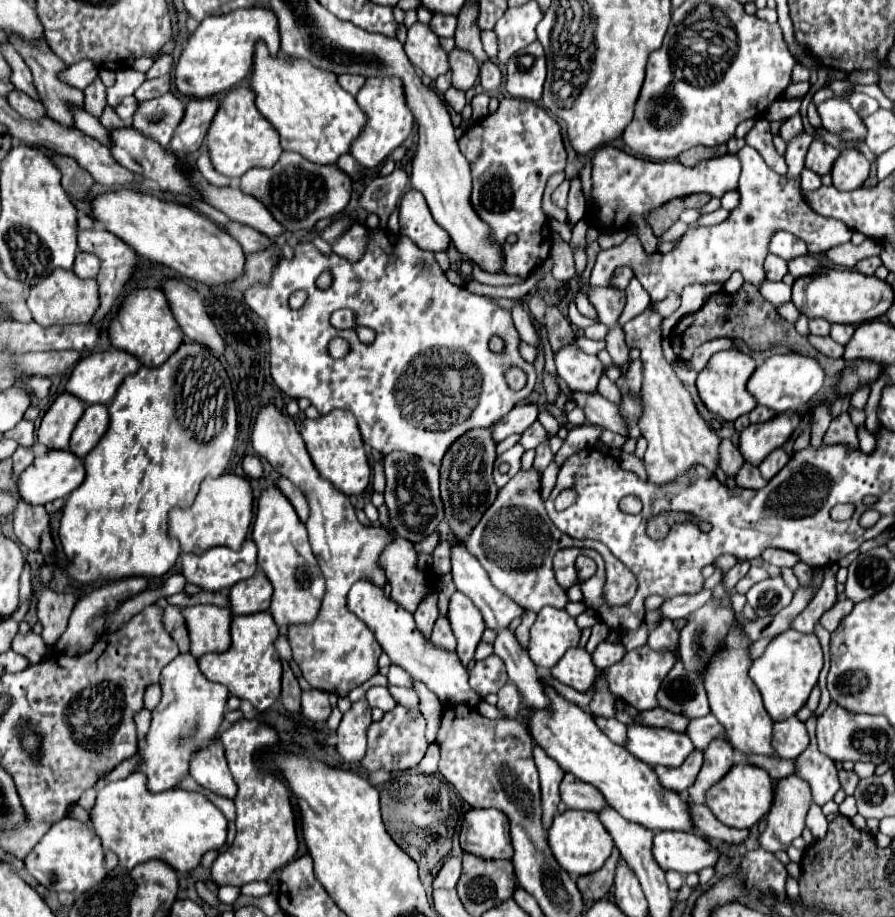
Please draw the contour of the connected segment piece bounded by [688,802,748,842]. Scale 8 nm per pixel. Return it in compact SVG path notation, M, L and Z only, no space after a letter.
M694 802L688 804L688 814L692 814L694 832L708 836L714 842L742 842L748 836L748 830L728 828L714 818L714 814L706 806L696 806Z

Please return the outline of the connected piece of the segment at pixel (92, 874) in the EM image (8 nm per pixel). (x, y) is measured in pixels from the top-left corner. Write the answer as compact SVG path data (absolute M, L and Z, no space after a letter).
M64 816L60 822L52 824L52 828L44 834L44 838L34 846L34 850L26 856L26 870L50 892L74 892L84 894L108 870L104 868L104 850L98 834L84 822L78 822L70 816Z

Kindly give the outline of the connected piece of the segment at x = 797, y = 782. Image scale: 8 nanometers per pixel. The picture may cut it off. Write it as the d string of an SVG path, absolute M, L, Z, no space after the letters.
M798 776L780 780L772 810L768 814L768 828L758 838L758 846L768 852L788 850L792 840L804 830L804 818L810 808L810 790Z

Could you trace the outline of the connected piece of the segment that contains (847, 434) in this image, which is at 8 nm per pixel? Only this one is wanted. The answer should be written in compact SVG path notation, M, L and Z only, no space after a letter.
M846 412L830 422L830 428L824 436L824 444L844 444L850 448L858 448L858 434Z

